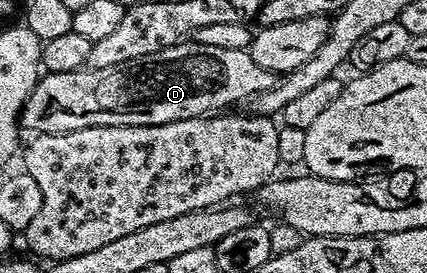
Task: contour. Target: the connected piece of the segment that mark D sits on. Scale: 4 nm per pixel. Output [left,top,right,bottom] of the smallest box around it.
[19,42,278,133]

